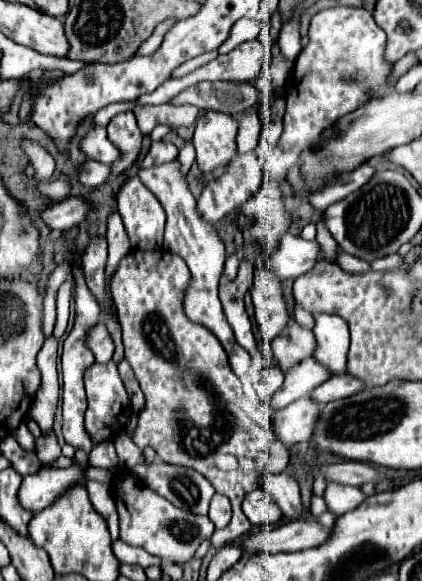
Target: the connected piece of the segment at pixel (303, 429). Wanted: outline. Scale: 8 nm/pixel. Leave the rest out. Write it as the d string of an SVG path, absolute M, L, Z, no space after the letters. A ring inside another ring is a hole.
M308 398L296 400L284 410L276 410L274 412L276 438L284 446L294 446L298 442L308 440L318 412L320 412L320 406Z

